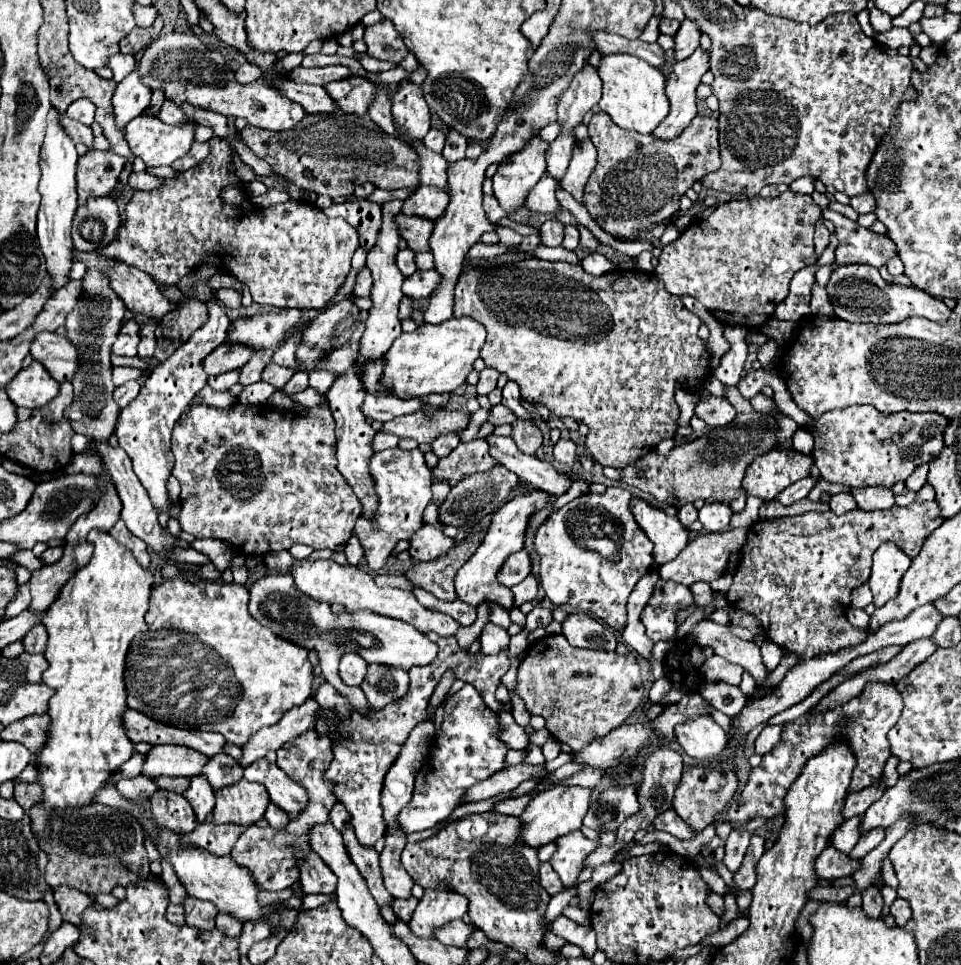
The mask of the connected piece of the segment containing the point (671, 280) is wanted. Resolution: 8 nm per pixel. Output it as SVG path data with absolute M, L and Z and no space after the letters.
M785 191L775 199L733 199L721 203L707 219L693 221L681 235L663 247L655 277L663 281L665 289L673 295L693 295L703 303L721 325L741 325L759 329L769 321L775 305L787 297L789 281L795 271L817 261L813 251L815 223L823 217L823 209L811 195Z

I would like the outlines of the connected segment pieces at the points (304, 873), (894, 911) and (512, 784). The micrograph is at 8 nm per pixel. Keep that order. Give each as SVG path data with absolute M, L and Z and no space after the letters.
M309 853L307 859L299 855L301 887L303 893L333 893L335 891L335 873L325 865L317 853Z
M895 899L893 905L889 907L889 913L893 915L893 919L897 921L899 927L903 927L909 921L909 917L911 917L911 909L909 909L907 901L903 901L903 899Z
M545 763L539 769L531 769L529 765L513 765L509 769L501 769L499 773L495 773L495 777L489 777L487 781L481 781L479 785L471 787L467 791L467 801L483 801L489 797L495 797L499 793L505 791L513 791L519 783L527 781L527 779L535 779L545 775Z

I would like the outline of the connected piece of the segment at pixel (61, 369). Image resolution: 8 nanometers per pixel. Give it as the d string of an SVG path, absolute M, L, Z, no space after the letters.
M39 333L31 343L31 355L35 361L43 363L51 377L59 383L71 381L75 369L79 367L79 355L75 345L57 333Z

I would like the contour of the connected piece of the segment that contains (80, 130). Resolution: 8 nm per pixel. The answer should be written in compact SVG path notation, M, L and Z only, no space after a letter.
M63 113L63 117L61 117L61 121L63 121L63 127L67 129L67 133L71 135L71 139L75 141L75 143L83 143L83 145L87 145L87 147L93 147L93 129L91 127L87 127L87 125L83 125L83 123L79 123L79 121L73 121L73 119L69 119L65 113Z

